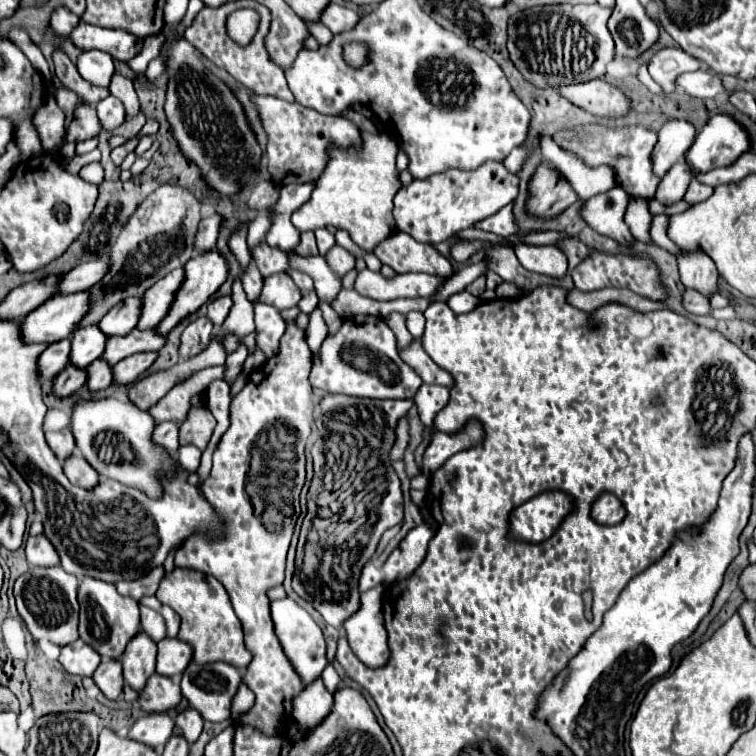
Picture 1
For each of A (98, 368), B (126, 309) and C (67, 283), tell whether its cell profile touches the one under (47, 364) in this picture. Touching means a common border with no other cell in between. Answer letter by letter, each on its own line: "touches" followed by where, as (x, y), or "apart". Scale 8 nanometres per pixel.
A: apart
B: apart
C: apart

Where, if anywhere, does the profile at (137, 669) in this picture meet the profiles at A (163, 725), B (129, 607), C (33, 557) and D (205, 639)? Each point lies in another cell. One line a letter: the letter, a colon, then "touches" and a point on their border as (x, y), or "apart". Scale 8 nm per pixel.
A: apart
B: touches (127, 643)
C: apart
D: apart

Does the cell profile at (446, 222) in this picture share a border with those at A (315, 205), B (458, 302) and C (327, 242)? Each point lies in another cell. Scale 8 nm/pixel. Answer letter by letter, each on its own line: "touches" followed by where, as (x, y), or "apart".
A: touches (392, 208)
B: apart
C: apart

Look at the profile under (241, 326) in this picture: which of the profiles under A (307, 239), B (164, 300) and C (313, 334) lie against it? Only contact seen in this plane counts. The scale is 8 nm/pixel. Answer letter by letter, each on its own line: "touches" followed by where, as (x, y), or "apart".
A: apart
B: apart
C: apart

